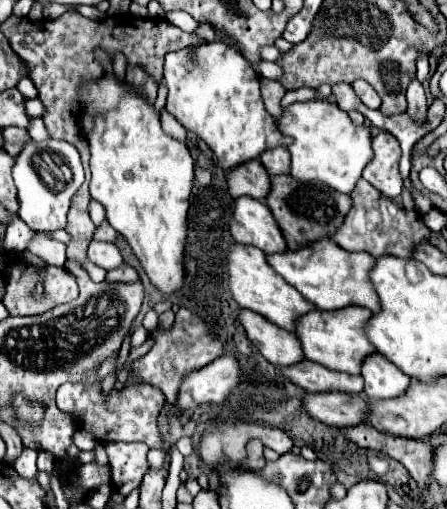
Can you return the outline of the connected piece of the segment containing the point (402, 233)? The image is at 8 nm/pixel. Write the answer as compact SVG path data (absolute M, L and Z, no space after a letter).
M363 178L357 182L355 190L351 192L351 200L353 200L353 210L349 210L343 226L339 226L331 236L331 240L335 244L339 244L343 250L369 252L375 258L379 258L383 254L411 258L413 246L429 240L431 232L423 224L423 218L419 212L403 210L395 200L379 194L379 190L375 190Z

